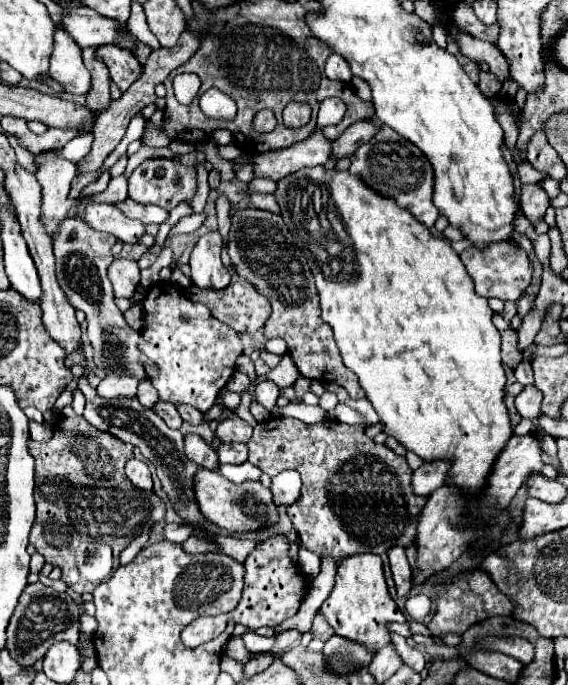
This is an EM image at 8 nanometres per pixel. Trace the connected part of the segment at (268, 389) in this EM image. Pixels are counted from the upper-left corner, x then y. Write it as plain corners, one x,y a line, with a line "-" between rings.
260,380
256,384
256,396
258,396
258,402
262,406
266,406
268,410
272,410
276,406
278,396
280,396
280,388
274,382
270,382
270,380

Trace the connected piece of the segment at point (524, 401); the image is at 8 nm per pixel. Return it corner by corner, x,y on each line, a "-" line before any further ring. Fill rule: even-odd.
526,386
524,392
516,396
516,408
522,418
542,416
540,404
542,404
542,392
536,386

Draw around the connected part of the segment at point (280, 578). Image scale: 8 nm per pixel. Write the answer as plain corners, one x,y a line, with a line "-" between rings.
272,536
258,544
258,548
246,558
244,568
244,590
238,606
230,614
236,624
246,626
248,630
256,630
260,626
274,628
276,624
284,622
286,618
292,618
298,612
298,606
306,594
308,582
300,574
300,568
290,562
288,556
290,544
284,536

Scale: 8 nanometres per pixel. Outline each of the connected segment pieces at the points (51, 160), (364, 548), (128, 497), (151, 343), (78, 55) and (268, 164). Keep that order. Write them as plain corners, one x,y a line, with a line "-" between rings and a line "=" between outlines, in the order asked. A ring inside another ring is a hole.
56,152
50,156
34,156
36,178
42,184
42,212
48,234
58,228
58,224
66,218
66,212
74,206
76,200
68,200
70,182
76,176
76,168
72,162
62,160
=
272,418
254,428
254,434
247,442
250,456
248,462
258,466
264,474
276,476
282,470
298,470
302,476
302,496
298,504
288,508
288,516
300,536
306,550
314,552
318,558
334,558
336,566
354,554
386,554
392,546
406,546
414,542
416,518
426,504
424,496
414,496
406,460
396,456
384,444
374,444
362,426
350,426
336,420
326,420
318,424
302,424
294,418
=
66,406
54,426
54,434
48,442
28,440
28,452
36,462
36,522
30,532
30,542
46,558
48,564
62,570
62,580
78,594
94,592
94,588
106,580
116,566
116,554
122,550
122,530
126,530
126,546
150,530
158,520
164,518
164,502
156,494
146,494
134,490
124,474
124,462
132,458
132,444
126,444
108,432
96,430
82,416
78,416
70,406
=
170,282
152,286
146,292
142,308
144,326
138,350
158,366
158,376
152,378
158,396
172,404
182,402
200,412
208,412
214,406
218,392
236,372
236,358
242,354
238,334
214,320
204,304
188,300
=
62,28
54,34
50,74
70,94
88,94
92,86
92,76
82,62
82,50
62,32
=
320,132
302,144
294,144
294,148
286,148
282,152
262,152
254,156
254,178
270,178
274,182
312,166
322,166
330,158
330,140
326,140

